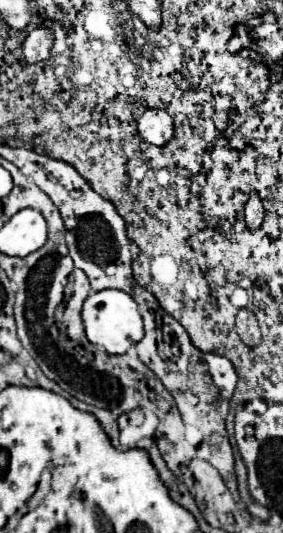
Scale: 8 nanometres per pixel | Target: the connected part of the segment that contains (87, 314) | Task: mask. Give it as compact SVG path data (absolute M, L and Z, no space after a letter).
M103 289L97 293L95 291L89 293L89 297L83 303L81 319L83 319L87 339L93 345L103 347L111 355L121 355L143 339L143 319L139 315L137 303L133 301L131 295L119 289Z

